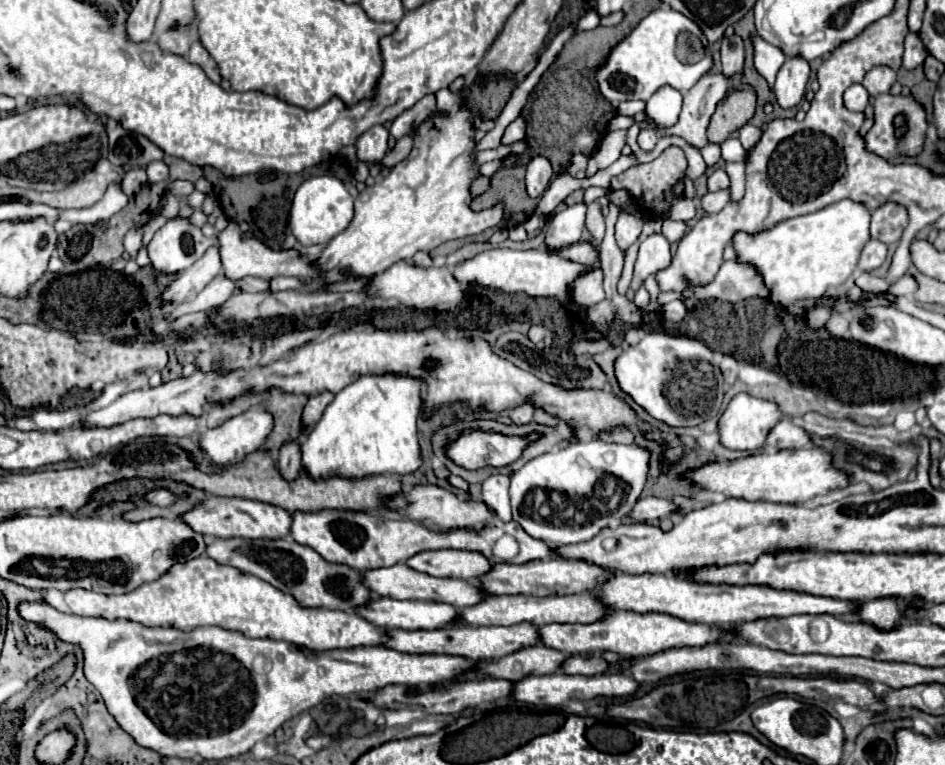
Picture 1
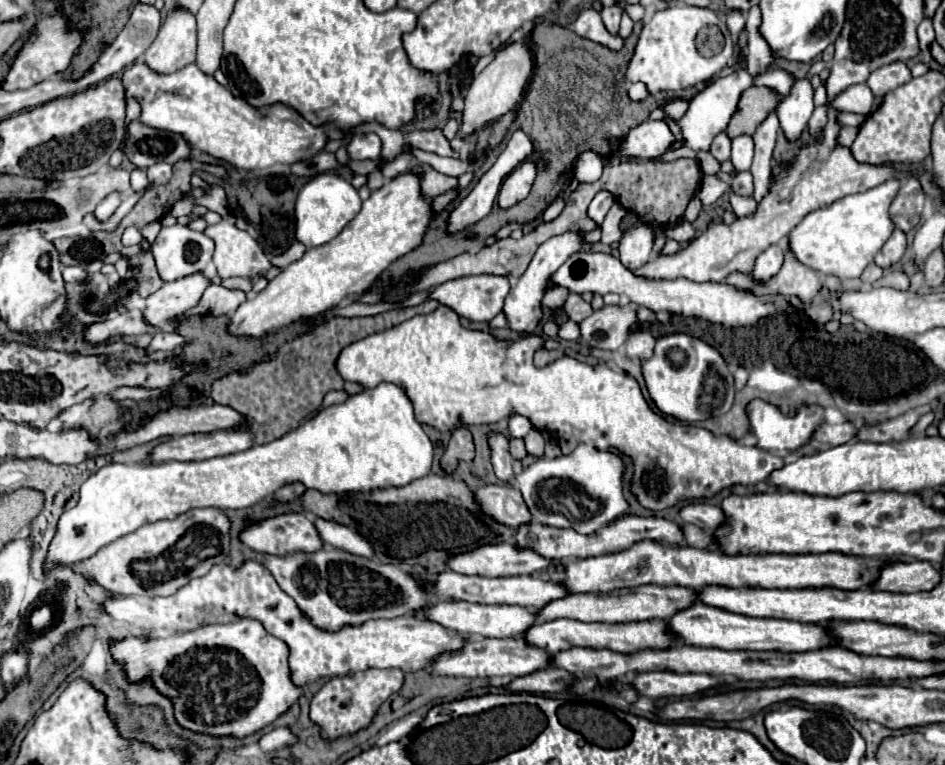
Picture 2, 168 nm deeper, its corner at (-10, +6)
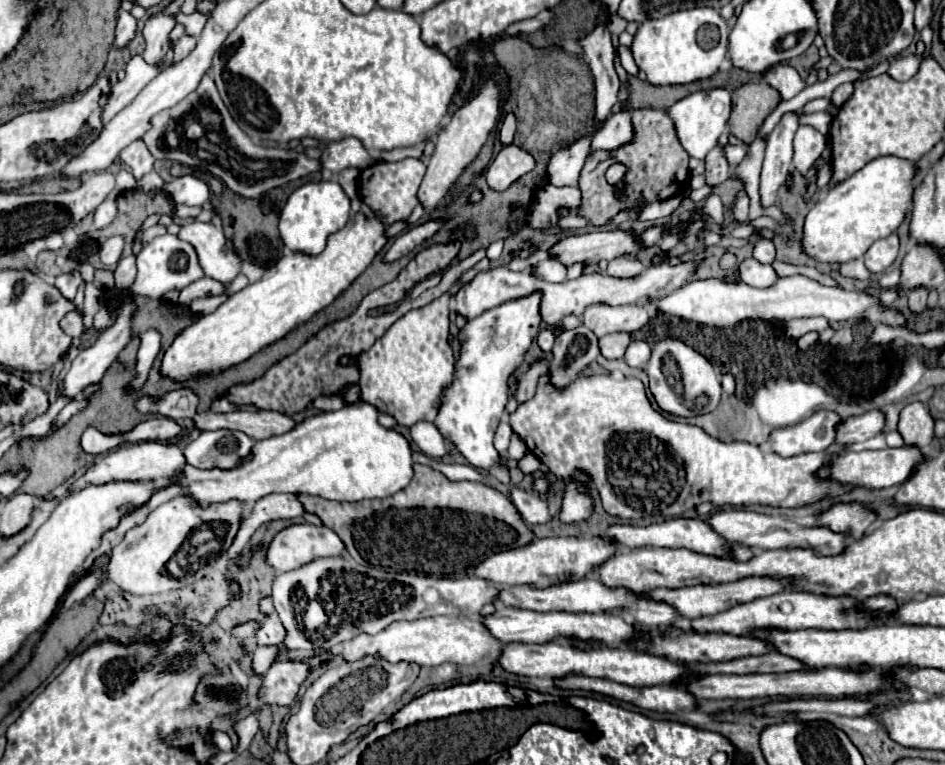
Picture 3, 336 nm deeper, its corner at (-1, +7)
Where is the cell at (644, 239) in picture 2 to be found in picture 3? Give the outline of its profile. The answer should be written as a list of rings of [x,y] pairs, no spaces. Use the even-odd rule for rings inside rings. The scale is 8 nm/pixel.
[[[625,255],[625,257],[619,257],[615,261],[611,261],[607,265],[607,275],[611,277],[621,277],[621,279],[629,279],[633,275],[641,275],[643,271],[643,265],[637,261],[635,255]]]

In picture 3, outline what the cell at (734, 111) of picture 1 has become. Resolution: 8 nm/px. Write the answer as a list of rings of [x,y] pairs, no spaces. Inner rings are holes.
[[[747,83],[743,87],[739,87],[733,93],[733,111],[731,111],[731,119],[729,119],[729,129],[731,133],[745,143],[753,143],[765,117],[781,103],[781,95],[777,89],[773,89],[767,83]]]

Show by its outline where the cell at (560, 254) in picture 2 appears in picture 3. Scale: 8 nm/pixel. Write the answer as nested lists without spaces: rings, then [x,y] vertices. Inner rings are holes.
[[[529,295],[469,319],[457,333],[459,353],[453,381],[441,391],[439,411],[433,425],[473,467],[489,469],[499,459],[499,453],[493,447],[493,435],[509,401],[509,377],[523,365],[525,353],[537,337],[539,327],[539,295]]]

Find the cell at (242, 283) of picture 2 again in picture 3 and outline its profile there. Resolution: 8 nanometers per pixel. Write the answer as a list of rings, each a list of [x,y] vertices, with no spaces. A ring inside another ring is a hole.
[[[203,277],[195,283],[191,283],[189,287],[185,287],[181,293],[179,293],[179,305],[183,307],[189,307],[193,299],[199,299],[199,297],[211,297],[211,295],[221,295],[223,293],[223,285],[215,279],[209,279],[209,277]]]

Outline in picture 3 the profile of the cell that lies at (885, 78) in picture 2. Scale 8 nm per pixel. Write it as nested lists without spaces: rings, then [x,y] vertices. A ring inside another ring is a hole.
[[[907,55],[907,57],[893,59],[887,73],[897,81],[907,81],[917,73],[917,69],[919,69],[919,57],[917,55]]]

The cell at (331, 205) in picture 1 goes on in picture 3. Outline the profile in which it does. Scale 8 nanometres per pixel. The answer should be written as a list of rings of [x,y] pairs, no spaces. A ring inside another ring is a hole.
[[[337,181],[305,183],[303,187],[295,189],[289,195],[281,211],[279,233],[285,247],[289,247],[291,251],[303,255],[319,255],[325,249],[327,237],[343,229],[347,219],[349,219],[349,197]]]

